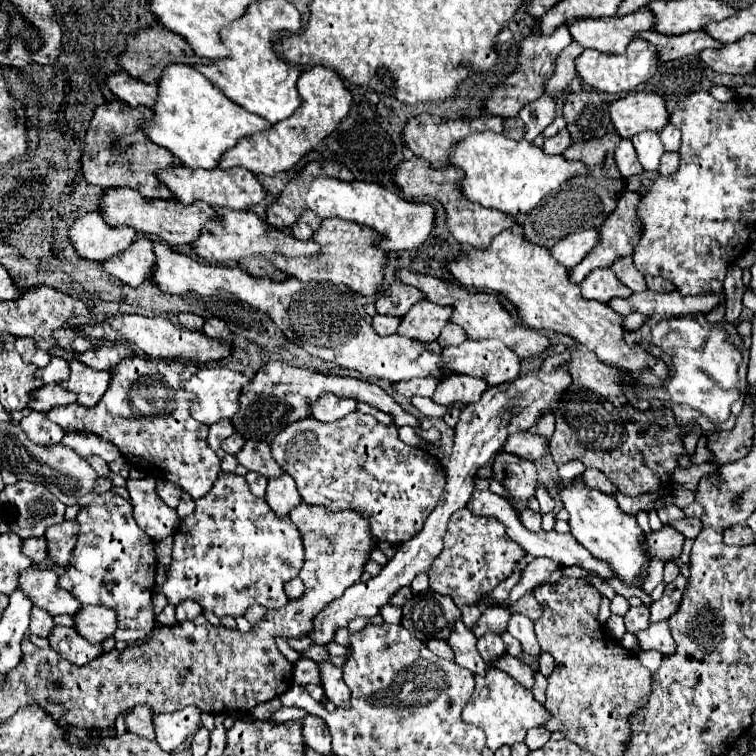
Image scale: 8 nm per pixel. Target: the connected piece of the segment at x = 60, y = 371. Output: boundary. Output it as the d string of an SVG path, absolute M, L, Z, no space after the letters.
M54 356L46 368L38 370L38 378L44 384L60 384L60 382L64 382L68 378L68 374L70 374L68 362L58 358L58 356Z

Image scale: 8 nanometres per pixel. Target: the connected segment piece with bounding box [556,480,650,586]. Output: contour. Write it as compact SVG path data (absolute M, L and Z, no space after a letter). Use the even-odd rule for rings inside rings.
M556 480L560 490L560 500L568 510L570 534L598 560L610 562L612 570L630 586L640 586L638 576L646 576L650 556L642 552L644 532L640 530L634 516L620 510L614 496L600 492L598 488L590 488L584 482L564 482Z

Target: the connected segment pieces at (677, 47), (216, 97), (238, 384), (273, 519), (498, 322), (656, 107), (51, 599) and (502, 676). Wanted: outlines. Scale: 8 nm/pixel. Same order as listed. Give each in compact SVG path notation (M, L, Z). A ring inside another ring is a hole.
M646 30L638 36L648 40L656 48L658 60L662 60L662 62L676 60L676 58L690 56L690 54L698 54L706 48L720 48L722 46L718 40L710 38L704 30L686 32L680 36L666 36L666 34L660 34L656 30Z
M186 64L166 66L162 70L162 76L160 76L156 86L158 86L158 98L156 98L156 104L152 106L152 116L146 120L142 130L148 136L148 140L152 140L158 146L170 150L188 168L206 168L206 170L216 168L222 154L226 150L230 150L240 138L250 136L254 132L260 132L260 130L266 130L266 128L272 126L264 118L256 118L254 114L246 112L244 108L240 108L238 104L228 100L216 86L210 86L210 82L200 72L196 72L194 68L190 68Z
M222 366L200 368L182 382L182 388L196 396L190 402L190 416L208 426L232 418L238 410L238 396L244 384L248 384L248 378L236 370Z
M220 472L218 480L210 492L196 500L196 512L180 520L174 536L174 552L168 580L162 586L170 604L180 604L182 600L194 600L204 610L212 610L218 618L242 616L252 604L264 608L282 608L290 598L284 592L284 584L298 576L304 562L304 546L298 528L288 518L278 518L270 510L264 498L256 498L242 476Z
M398 270L396 278L408 286L418 288L430 302L436 302L440 306L452 306L454 312L450 316L452 324L458 324L460 328L464 328L466 336L470 340L486 340L486 338L496 338L502 340L514 354L518 354L520 358L528 358L528 356L538 356L542 352L548 350L550 340L530 328L524 328L522 324L518 324L498 302L498 298L494 294L484 294L484 292L470 292L466 288L460 288L458 284L452 282L444 282L440 278L434 276L426 276L426 274L418 274L418 272L410 272L410 270Z
M632 92L610 102L610 118L614 132L622 138L632 138L640 132L658 132L670 122L664 98L650 92Z
M30 568L18 576L18 590L22 590L34 606L46 610L50 616L56 614L76 614L80 610L78 600L62 588L58 588L58 576L52 570Z
M488 668L486 676L476 676L474 694L472 694L468 706L464 708L462 718L474 726L480 726L486 732L488 748L492 752L496 752L504 744L512 746L516 742L524 742L526 732L530 728L542 726L550 718L550 714L540 702L534 700L532 692L528 688L514 682L514 678L510 678L506 672L502 672L498 668Z

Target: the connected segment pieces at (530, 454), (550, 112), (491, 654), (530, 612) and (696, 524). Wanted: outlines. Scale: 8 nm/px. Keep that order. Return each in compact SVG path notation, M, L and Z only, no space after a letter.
M518 432L518 434L508 436L502 450L510 452L518 458L526 458L530 462L536 462L548 452L548 440L534 434L534 432Z
M542 94L538 100L526 104L520 110L520 118L526 126L524 138L532 142L554 120L554 116L556 116L556 102L552 100L550 94Z
M484 634L482 638L478 638L478 652L486 660L486 664L490 664L494 658L500 658L502 654L506 654L500 634Z
M526 594L522 596L516 604L510 606L510 610L516 610L516 612L522 612L524 616L528 616L532 622L536 622L540 616L542 616L542 608L540 604L536 602L536 598L532 594Z
M680 518L670 522L674 530L678 530L684 538L694 538L700 532L700 520L698 518Z

